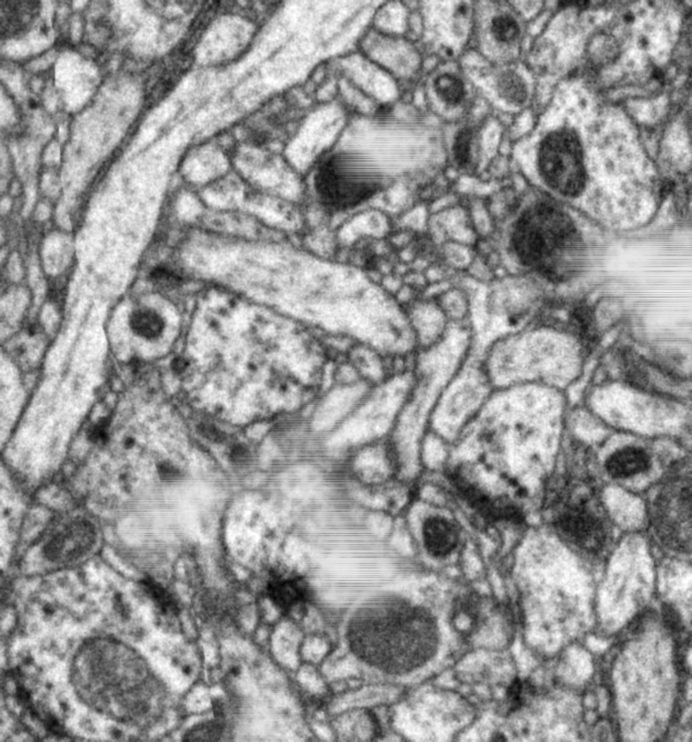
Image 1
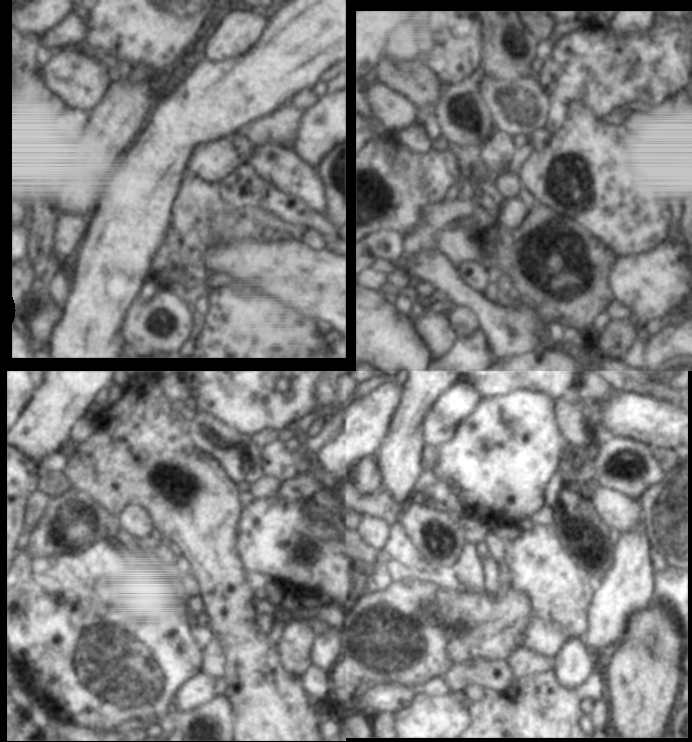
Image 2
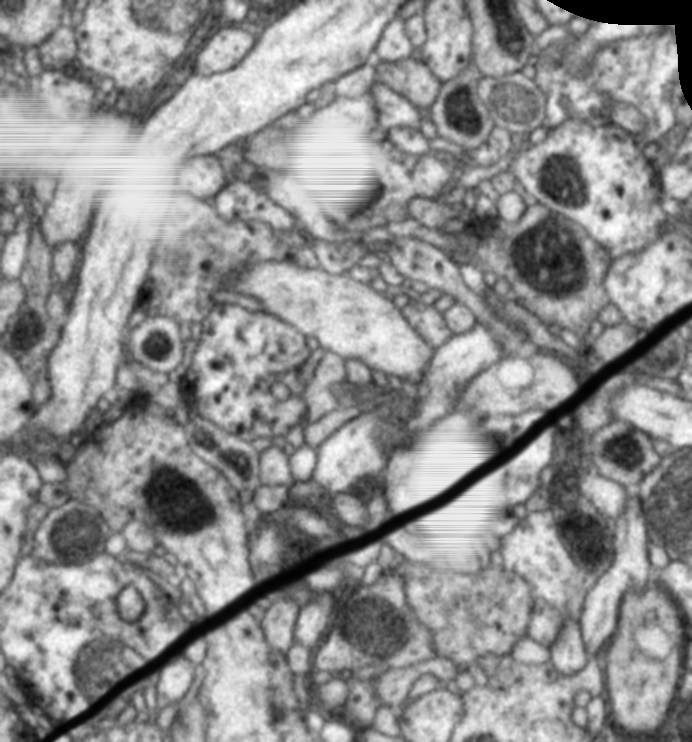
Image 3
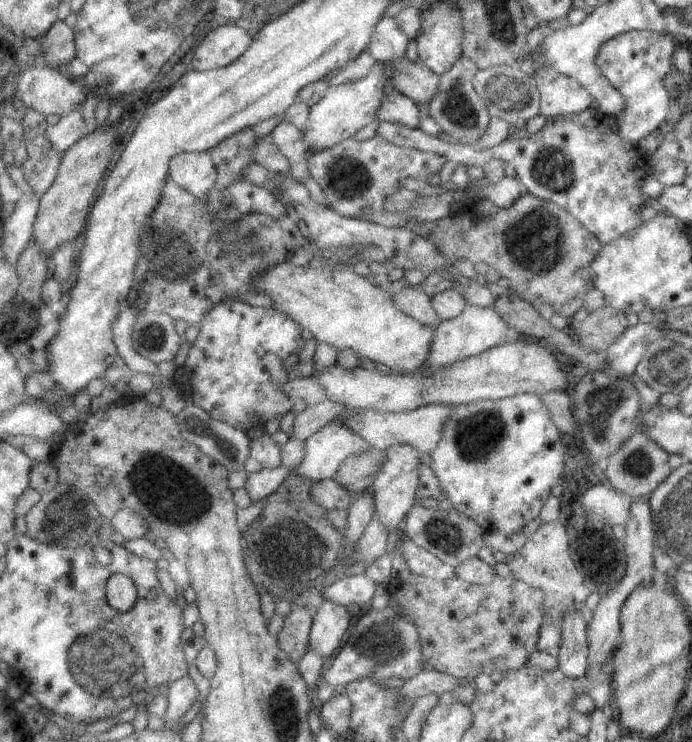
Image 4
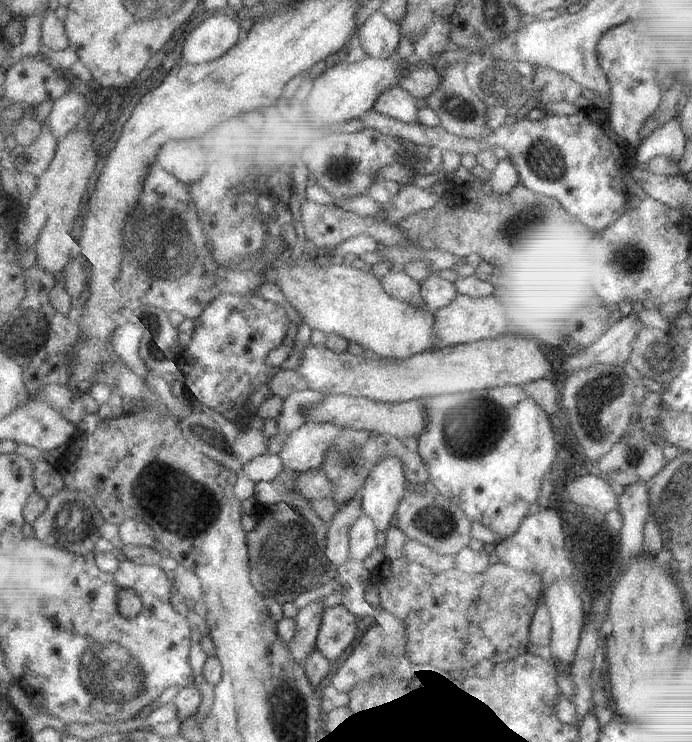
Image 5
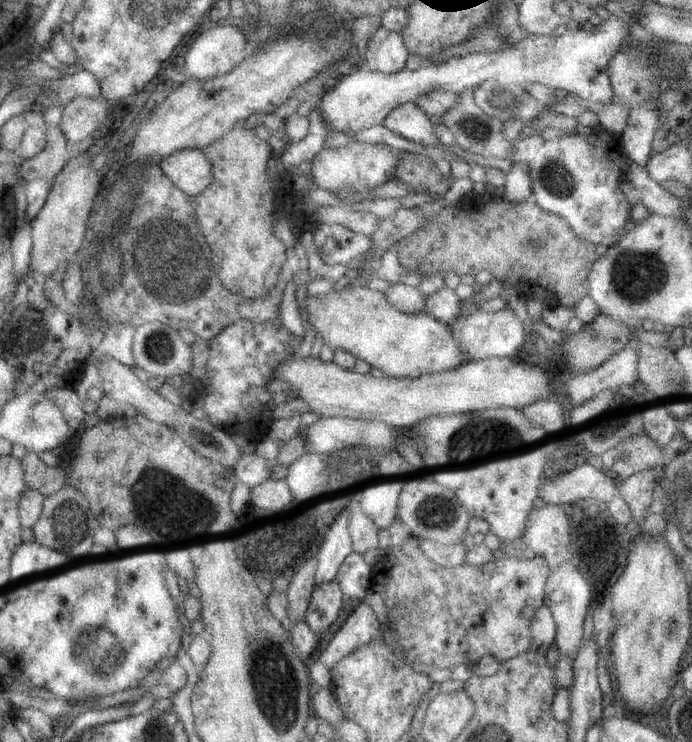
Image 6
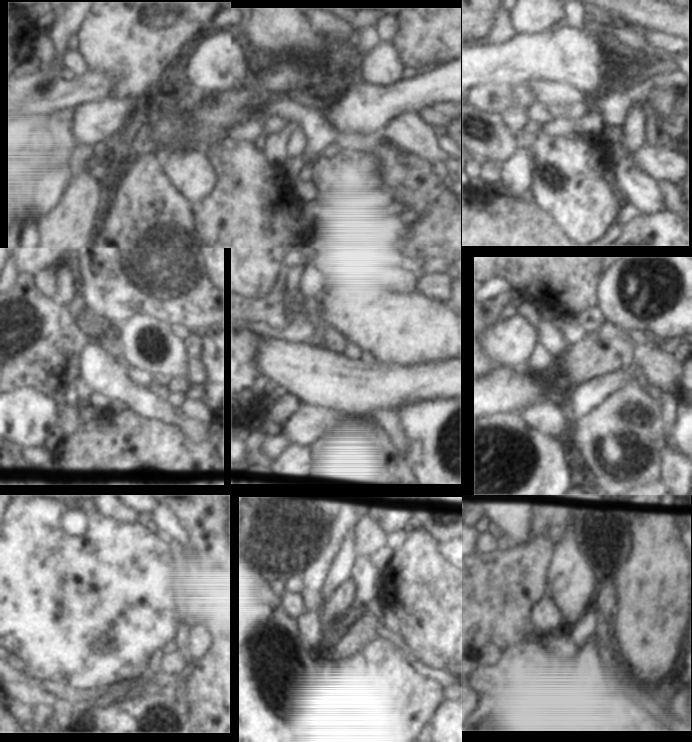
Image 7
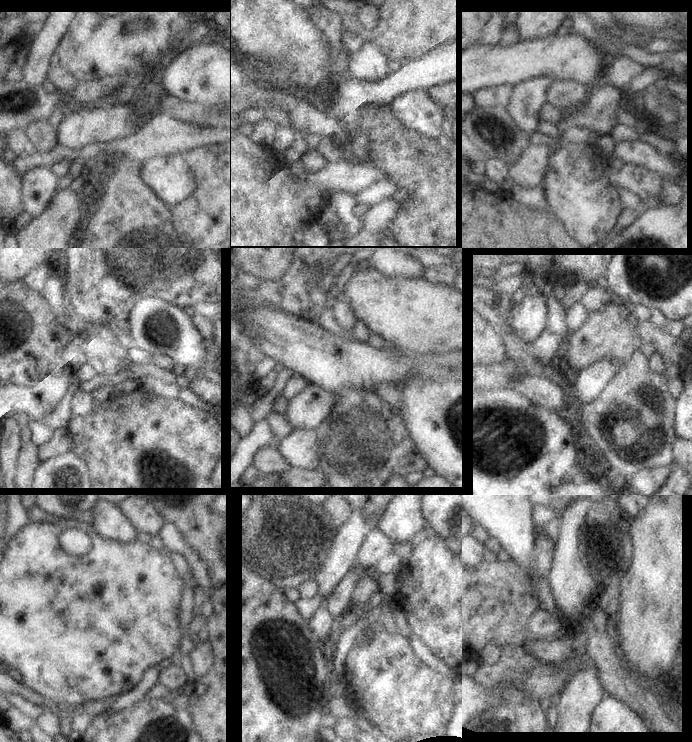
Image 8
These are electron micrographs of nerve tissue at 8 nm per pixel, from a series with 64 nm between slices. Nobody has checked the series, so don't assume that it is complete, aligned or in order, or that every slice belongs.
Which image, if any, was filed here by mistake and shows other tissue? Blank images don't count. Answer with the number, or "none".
none

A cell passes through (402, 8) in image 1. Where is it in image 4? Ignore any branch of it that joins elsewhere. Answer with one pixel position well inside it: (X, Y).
(391, 44)

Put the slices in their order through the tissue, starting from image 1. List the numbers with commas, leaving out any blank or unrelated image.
1, 2, 3, 4, 5, 6, 7, 8

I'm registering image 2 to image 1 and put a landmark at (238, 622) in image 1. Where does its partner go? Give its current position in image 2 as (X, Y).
(246, 631)

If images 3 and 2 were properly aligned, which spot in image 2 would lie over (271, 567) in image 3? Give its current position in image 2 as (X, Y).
(265, 549)

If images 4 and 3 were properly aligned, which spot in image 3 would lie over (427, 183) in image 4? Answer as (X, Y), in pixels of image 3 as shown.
(433, 192)

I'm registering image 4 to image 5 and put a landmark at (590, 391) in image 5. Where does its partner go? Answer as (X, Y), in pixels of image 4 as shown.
(597, 400)

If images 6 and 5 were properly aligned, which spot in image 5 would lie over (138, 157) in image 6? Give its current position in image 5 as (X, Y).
(130, 144)

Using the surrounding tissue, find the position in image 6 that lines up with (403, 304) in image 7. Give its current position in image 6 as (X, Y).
(406, 318)

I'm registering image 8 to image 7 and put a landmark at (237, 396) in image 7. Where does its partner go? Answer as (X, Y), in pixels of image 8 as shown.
(248, 376)

